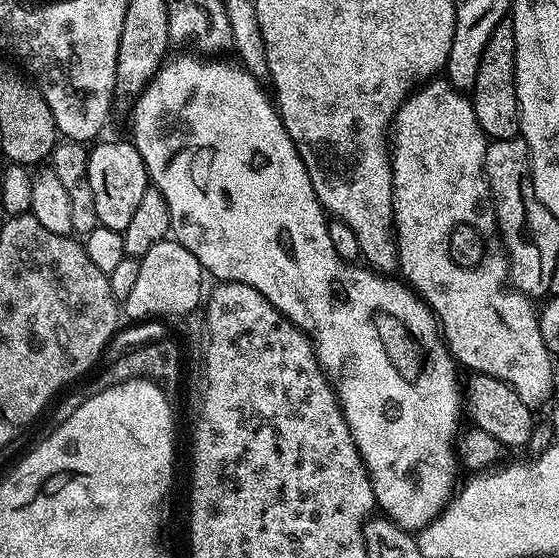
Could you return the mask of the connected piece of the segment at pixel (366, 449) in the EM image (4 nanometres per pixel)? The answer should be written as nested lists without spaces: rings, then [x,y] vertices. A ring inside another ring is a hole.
[[[198,56],[182,57],[186,58],[178,58],[175,62],[167,61],[133,103],[135,106],[132,141],[144,160],[153,189],[159,190],[168,204],[170,234],[181,246],[188,248],[192,256],[196,256],[196,260],[209,277],[211,274],[218,282],[243,282],[256,288],[256,292],[263,294],[293,326],[299,326],[310,337],[310,341],[314,343],[314,355],[318,357],[322,371],[326,373],[327,382],[334,387],[334,395],[338,397],[338,402],[342,406],[342,415],[345,416],[348,428],[352,432],[352,440],[360,452],[363,464],[366,465],[377,509],[403,530],[422,530],[439,517],[456,494],[456,487],[459,485],[458,468],[460,470],[456,439],[460,434],[458,421],[462,418],[462,408],[464,412],[464,386],[463,383],[462,386],[458,383],[460,370],[442,337],[434,311],[405,281],[397,277],[390,278],[394,276],[387,276],[365,265],[362,267],[354,262],[345,262],[336,252],[336,248],[332,248],[327,215],[318,203],[314,185],[304,168],[304,160],[300,160],[300,152],[292,136],[288,136],[271,95],[267,91],[266,94],[262,91],[263,83],[253,78],[238,64],[225,66],[222,60],[203,60]]]

